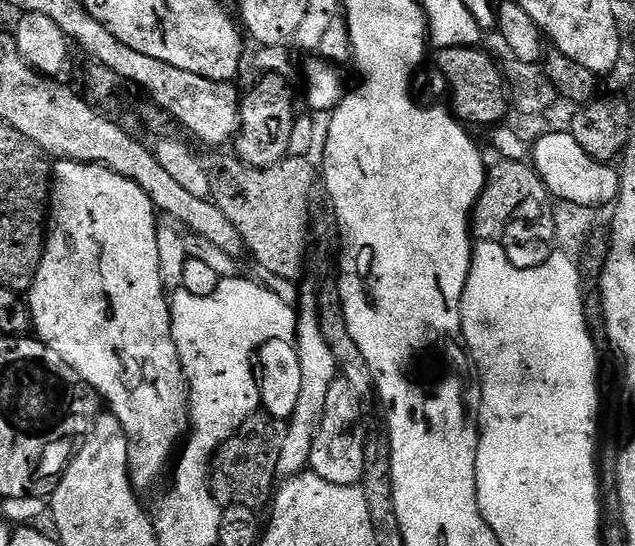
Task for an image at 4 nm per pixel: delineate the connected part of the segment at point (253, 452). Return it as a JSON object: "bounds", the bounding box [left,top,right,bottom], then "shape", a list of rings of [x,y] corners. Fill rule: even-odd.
{"bounds":[210,412,288,511],"shape":[[[258,412],[230,440],[220,445],[210,469],[212,496],[217,507],[241,506],[259,511],[273,501],[278,486],[278,456],[282,456],[284,437],[288,431],[285,419]]]}

